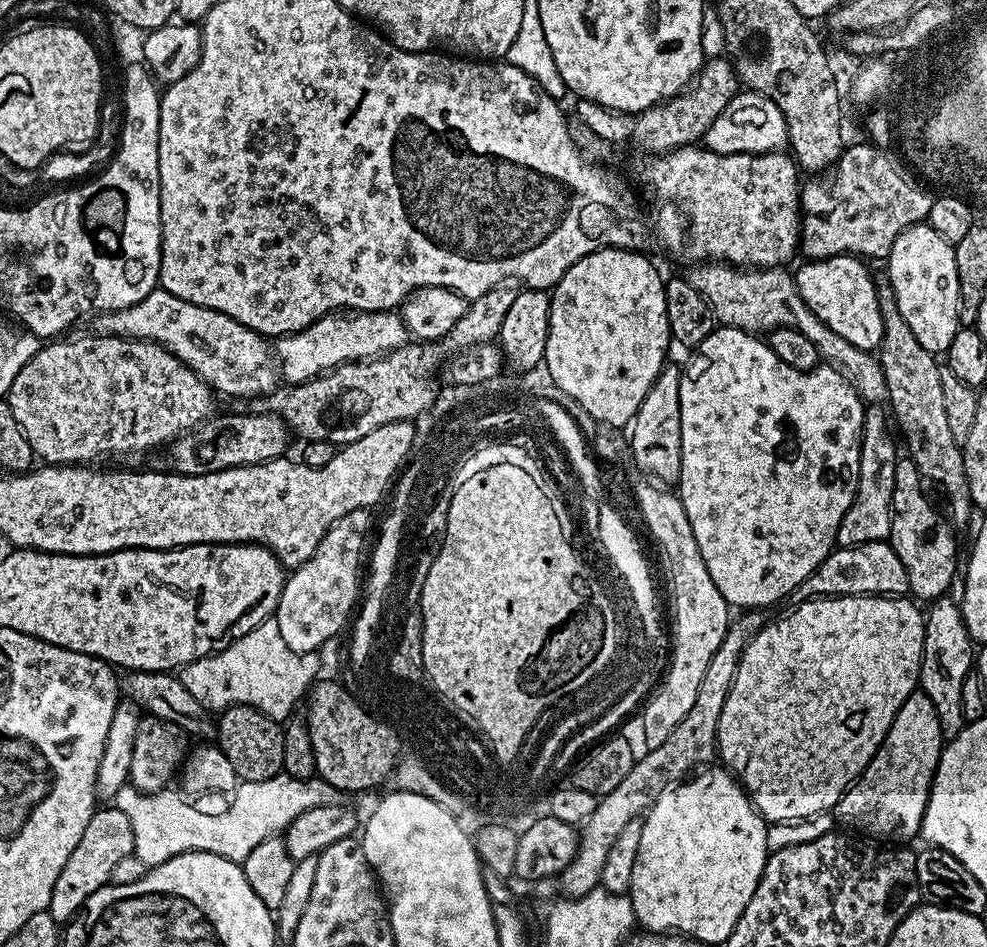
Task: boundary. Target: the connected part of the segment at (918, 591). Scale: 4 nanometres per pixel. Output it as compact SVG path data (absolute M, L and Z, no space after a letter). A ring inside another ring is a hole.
M911 458L897 459L890 543L894 554L902 558L902 566L906 566L908 592L917 601L935 602L947 593L944 591L951 586L956 576L956 536L946 516L944 521L943 514L924 497L920 480L922 474Z

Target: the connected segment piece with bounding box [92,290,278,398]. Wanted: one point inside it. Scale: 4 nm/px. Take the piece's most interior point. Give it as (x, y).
(232, 359)

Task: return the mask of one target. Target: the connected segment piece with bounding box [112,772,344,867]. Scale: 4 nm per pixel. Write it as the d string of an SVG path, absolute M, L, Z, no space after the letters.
M285 772L262 782L241 781L231 795L228 808L216 816L208 816L192 806L179 791L172 788L160 792L140 792L131 784L115 795L113 805L122 810L134 830L135 855L148 867L156 867L184 852L214 853L242 864L258 843L275 837L306 810L341 805L344 794L320 777L294 779Z

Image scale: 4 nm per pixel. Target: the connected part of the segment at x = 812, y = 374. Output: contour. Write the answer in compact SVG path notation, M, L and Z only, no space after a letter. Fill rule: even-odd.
M716 327L701 342L699 348L691 353L691 356L692 361L688 365L685 363L680 373L680 478L678 481L678 495L682 506L686 510L686 518L690 518L690 526L694 530L694 538L698 542L698 550L702 550L702 562L706 562L706 570L710 570L710 578L714 578L714 586L718 586L722 598L733 609L740 608L736 610L768 610L771 604L776 604L779 600L785 599L787 601L794 589L828 557L828 553L832 551L836 544L836 531L856 493L856 479L858 478L858 466L860 465L860 435L864 429L864 409L866 404L865 401L860 399L860 395L852 388L852 383L844 377L839 368L817 366L811 368L808 372L799 372L794 370L794 366L782 362L782 358L778 358L778 354L774 354L771 346L761 339L759 335L743 332L737 328Z

